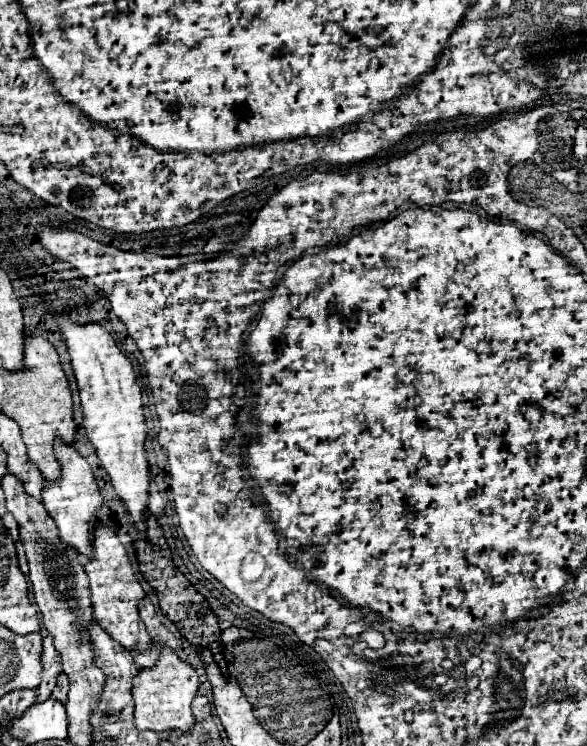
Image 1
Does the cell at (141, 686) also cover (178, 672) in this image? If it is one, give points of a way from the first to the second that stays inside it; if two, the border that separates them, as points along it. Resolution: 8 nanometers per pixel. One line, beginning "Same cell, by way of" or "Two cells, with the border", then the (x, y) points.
Same cell, by way of (165, 682), (176, 672)

